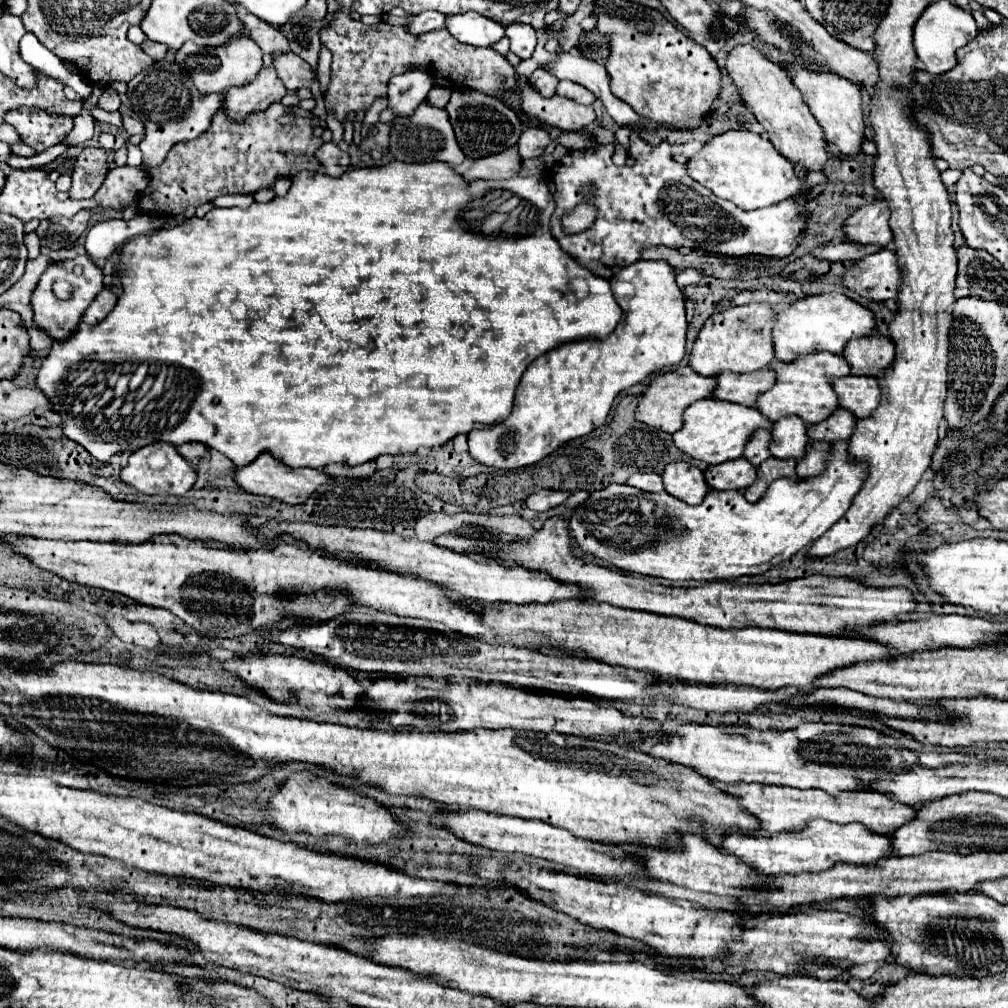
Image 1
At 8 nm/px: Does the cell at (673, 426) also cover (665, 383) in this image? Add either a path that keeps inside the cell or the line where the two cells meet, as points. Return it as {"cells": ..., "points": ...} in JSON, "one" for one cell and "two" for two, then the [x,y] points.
{"cells":"one","points":[[657,391]]}

